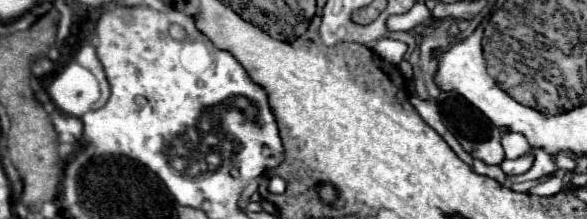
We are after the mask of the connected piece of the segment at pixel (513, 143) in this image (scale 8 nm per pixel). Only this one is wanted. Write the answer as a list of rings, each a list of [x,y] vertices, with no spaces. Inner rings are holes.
[[[507,132],[507,134],[503,134],[503,150],[505,150],[507,158],[519,158],[519,156],[531,152],[531,146],[523,138],[523,134]]]

